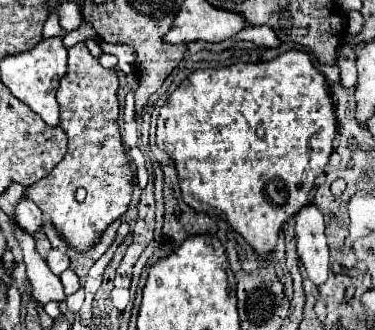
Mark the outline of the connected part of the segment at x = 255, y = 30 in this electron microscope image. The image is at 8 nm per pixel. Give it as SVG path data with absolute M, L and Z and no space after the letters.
M248 26L244 32L240 32L232 40L250 40L250 42L260 44L264 48L278 48L282 44L268 26Z

